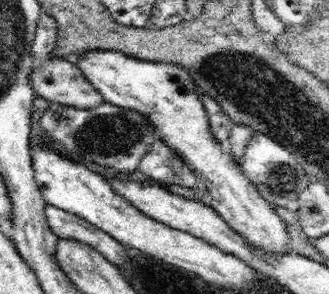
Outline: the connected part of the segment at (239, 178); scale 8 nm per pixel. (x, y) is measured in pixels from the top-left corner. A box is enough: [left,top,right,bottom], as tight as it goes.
[73,50,290,253]

